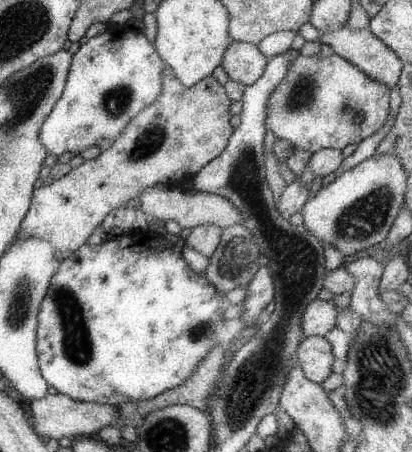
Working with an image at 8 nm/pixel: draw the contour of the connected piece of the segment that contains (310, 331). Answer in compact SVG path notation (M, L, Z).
M314 299L310 301L301 316L301 333L304 337L324 336L332 326L336 318L337 308L331 301Z

